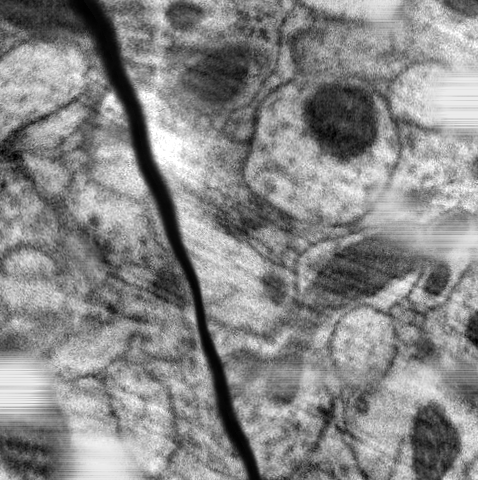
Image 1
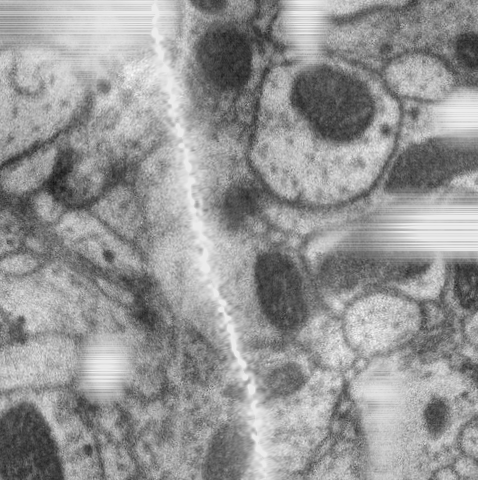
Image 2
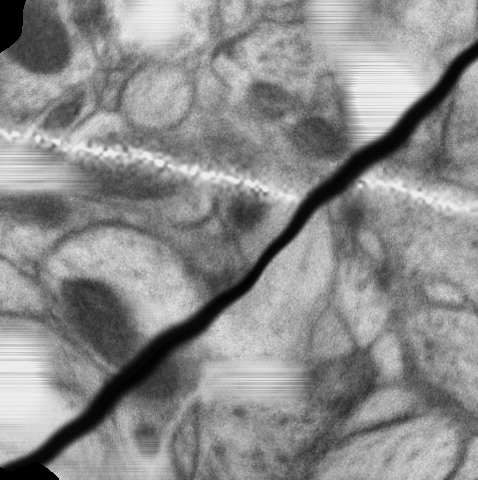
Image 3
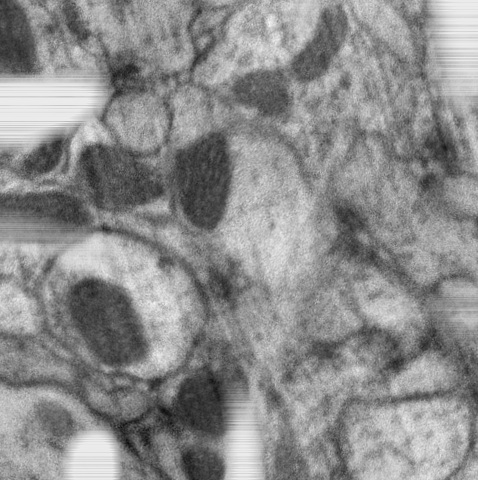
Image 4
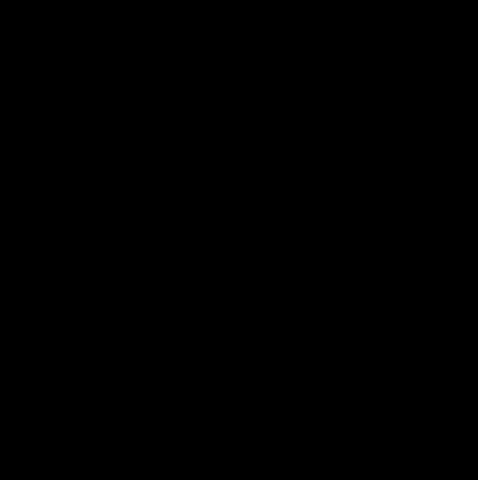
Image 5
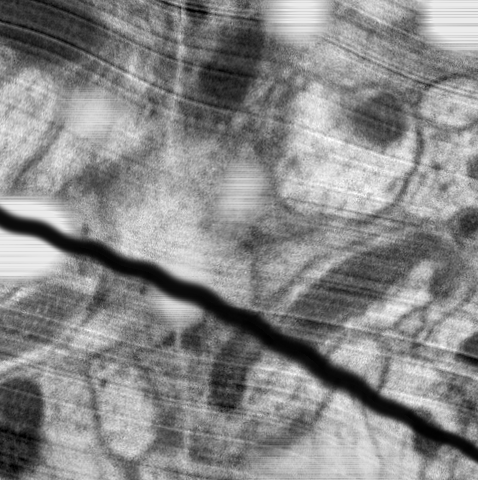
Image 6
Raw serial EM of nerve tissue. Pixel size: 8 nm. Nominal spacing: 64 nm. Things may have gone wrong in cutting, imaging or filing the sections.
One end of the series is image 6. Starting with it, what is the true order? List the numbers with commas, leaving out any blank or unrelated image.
6, 1, 3, 2, 4

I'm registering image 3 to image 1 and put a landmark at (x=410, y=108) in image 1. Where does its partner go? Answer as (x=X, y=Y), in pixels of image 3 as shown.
(x=14, y=282)

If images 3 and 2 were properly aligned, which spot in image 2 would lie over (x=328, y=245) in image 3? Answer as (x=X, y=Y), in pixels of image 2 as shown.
(x=162, y=284)

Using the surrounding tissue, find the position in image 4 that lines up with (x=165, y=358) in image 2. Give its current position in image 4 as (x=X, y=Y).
(x=342, y=168)

